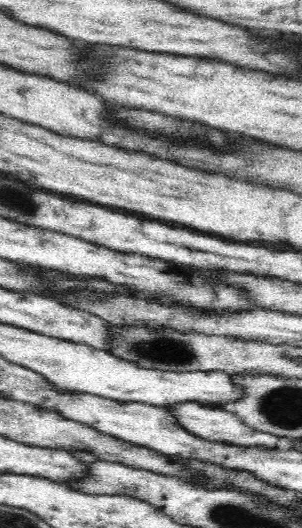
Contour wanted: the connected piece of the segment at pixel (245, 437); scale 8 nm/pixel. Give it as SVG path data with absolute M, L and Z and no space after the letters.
M186 402L172 404L168 410L173 413L173 416L178 420L178 423L185 431L191 435L202 439L203 441L210 441L211 443L222 443L223 445L230 445L231 447L250 448L262 447L266 449L276 449L278 445L278 438L270 433L261 433L255 431L251 427L242 423L236 415L220 408L212 406L205 406L198 402Z

